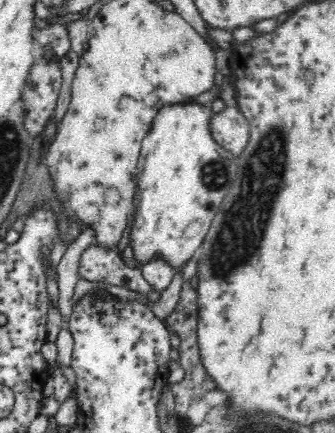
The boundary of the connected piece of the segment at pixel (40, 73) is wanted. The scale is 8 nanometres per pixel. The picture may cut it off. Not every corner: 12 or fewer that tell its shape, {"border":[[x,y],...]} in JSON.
{"border":[[38,54],[22,92],[24,125],[36,136],[55,114],[60,65]]}

